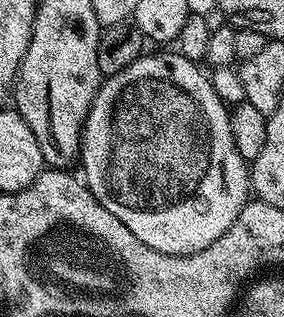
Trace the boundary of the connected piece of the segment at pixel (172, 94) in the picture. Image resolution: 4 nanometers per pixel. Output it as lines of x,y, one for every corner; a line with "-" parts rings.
145,53
126,69
119,71
117,75
109,75
101,82
100,92
94,97
88,120
84,122
84,134
80,137
78,159
81,164
84,162
83,182
87,183
96,200
106,205
106,209
110,209
110,213
114,213
114,217
118,217
118,221
122,221
122,225
126,225
126,229
130,229
130,233
138,237
138,241
150,245
150,249
158,249
158,253
193,255
206,249
206,245
218,241
218,237
222,237
222,233
226,233
226,229
234,225
238,213
242,213
242,209
250,202
250,167
234,145
228,120
230,111
227,106
224,108
215,85
200,72
201,68
197,64
191,63
179,53
171,54

